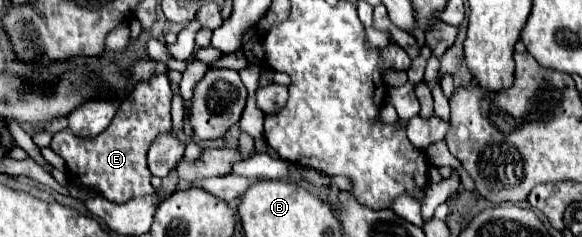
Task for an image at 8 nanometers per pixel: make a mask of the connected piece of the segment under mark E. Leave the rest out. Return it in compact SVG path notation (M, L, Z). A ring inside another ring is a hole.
M155 72L149 80L135 84L131 100L125 100L115 118L97 138L83 140L67 128L51 140L51 150L59 154L69 168L75 184L99 190L111 202L127 202L137 196L153 194L151 172L147 168L147 152L157 136L171 132L171 86L165 72Z

